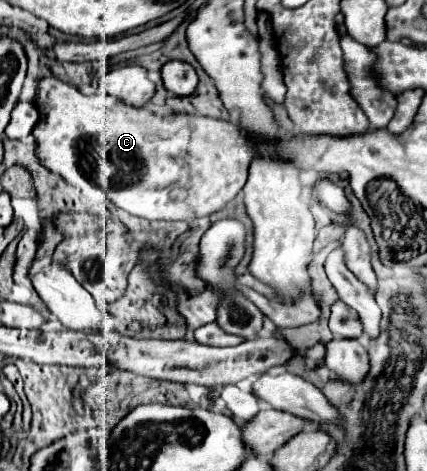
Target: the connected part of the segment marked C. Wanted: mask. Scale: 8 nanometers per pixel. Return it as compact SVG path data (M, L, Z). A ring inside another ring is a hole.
M59 79L39 81L39 95L35 101L37 105L41 105L41 121L33 129L33 137L37 141L35 155L39 163L51 173L61 175L67 183L71 183L71 169L77 167L77 171L85 179L95 179L95 183L105 191L113 205L149 221L189 221L217 213L243 189L251 159L261 149L267 149L265 145L243 137L241 129L235 123L195 115L161 117L145 107L127 105L125 101L119 101L105 91L83 95L77 87L67 85Z

